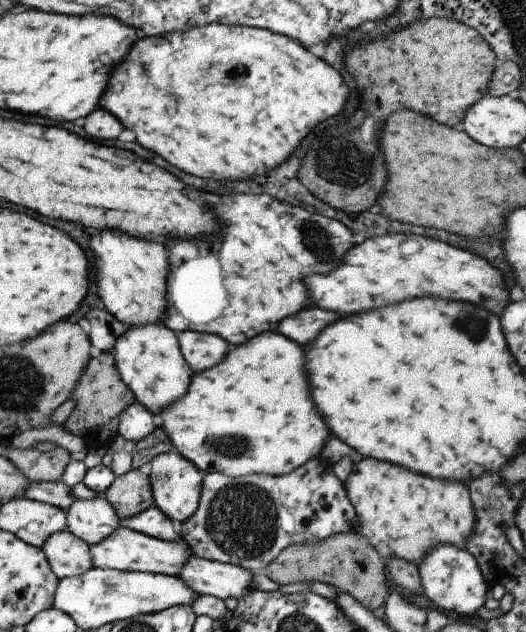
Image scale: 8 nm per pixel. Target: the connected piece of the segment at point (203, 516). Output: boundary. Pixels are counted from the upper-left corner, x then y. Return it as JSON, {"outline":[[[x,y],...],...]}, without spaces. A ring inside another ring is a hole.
{"outline":[[[316,457],[310,458],[302,466],[294,468],[290,474],[284,476],[247,474],[229,477],[219,472],[206,473],[202,479],[200,498],[194,514],[188,520],[177,524],[177,529],[179,536],[188,544],[192,555],[206,560],[234,564],[253,574],[262,574],[264,568],[286,546],[298,542],[316,544],[340,532],[356,533],[360,530],[360,522],[346,496],[343,482],[332,474],[328,462]]]}

